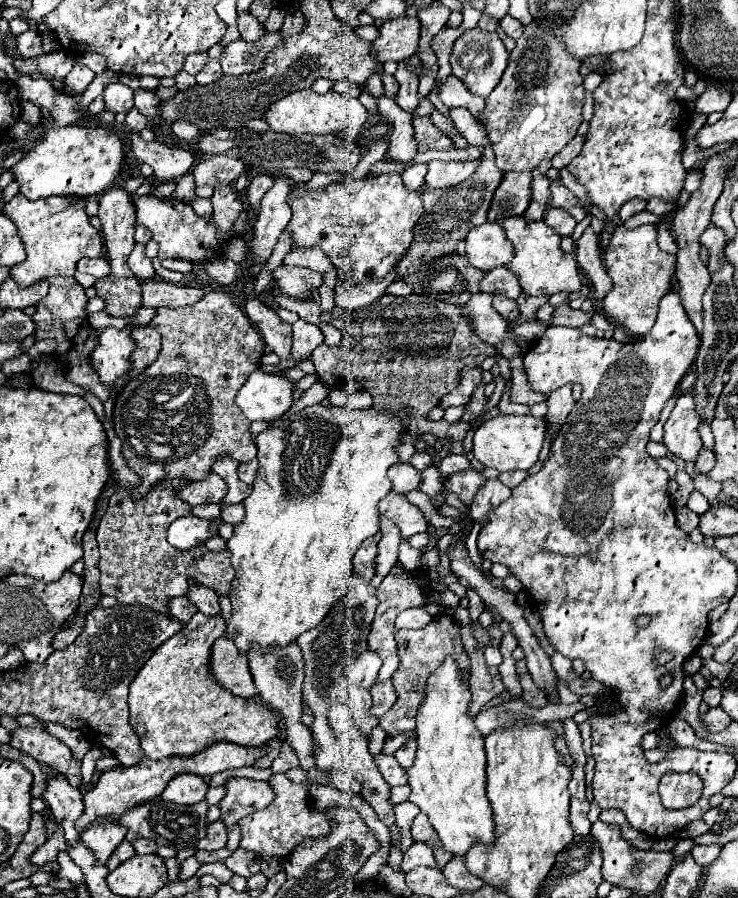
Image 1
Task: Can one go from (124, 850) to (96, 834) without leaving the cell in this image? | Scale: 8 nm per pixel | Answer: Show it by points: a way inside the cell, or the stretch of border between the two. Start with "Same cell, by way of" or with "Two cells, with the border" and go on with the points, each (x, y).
Two cells, with the border (106, 865), (111, 853), (124, 840)

